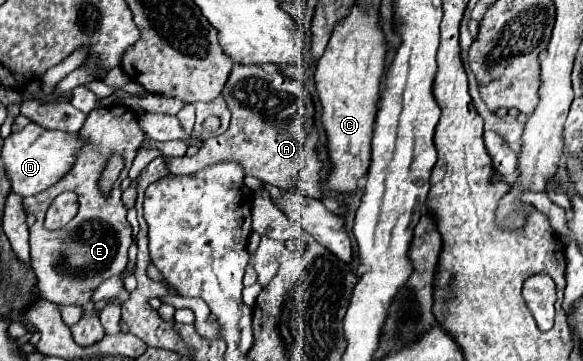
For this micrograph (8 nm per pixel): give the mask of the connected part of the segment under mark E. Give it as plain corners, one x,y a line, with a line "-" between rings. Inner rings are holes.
102,107
88,113
82,129
78,131
84,145
78,151
76,163
72,169
52,187
44,189
42,193
36,193
32,197
24,197
22,205
28,217
34,217
34,225
30,227
30,257
32,267
38,277
38,289
42,297
48,301
56,301
58,305
80,305
84,307
84,317
78,321
78,325
72,325
72,337
78,345
94,345
98,343
106,333
94,315
94,303
90,301
94,289
108,277
118,275
128,265
128,247
132,245
132,227
126,219
126,207
120,199
120,183
114,183
108,197
100,191
100,177
106,169
106,163
112,155
122,155
124,169
120,173
120,179
128,175
128,169
132,165
132,159
136,157
136,151
142,147
142,141
146,139
146,133
138,125
138,115
124,107
-
64,191
74,191
80,201
78,215
66,225
66,229
60,229
58,233
50,233
44,229
44,215
50,207
50,203

